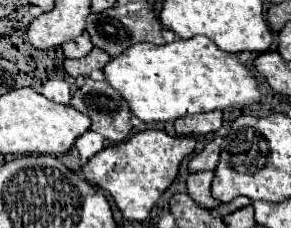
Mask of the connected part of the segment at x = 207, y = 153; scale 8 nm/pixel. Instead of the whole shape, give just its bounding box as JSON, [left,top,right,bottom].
[188,142,220,172]

